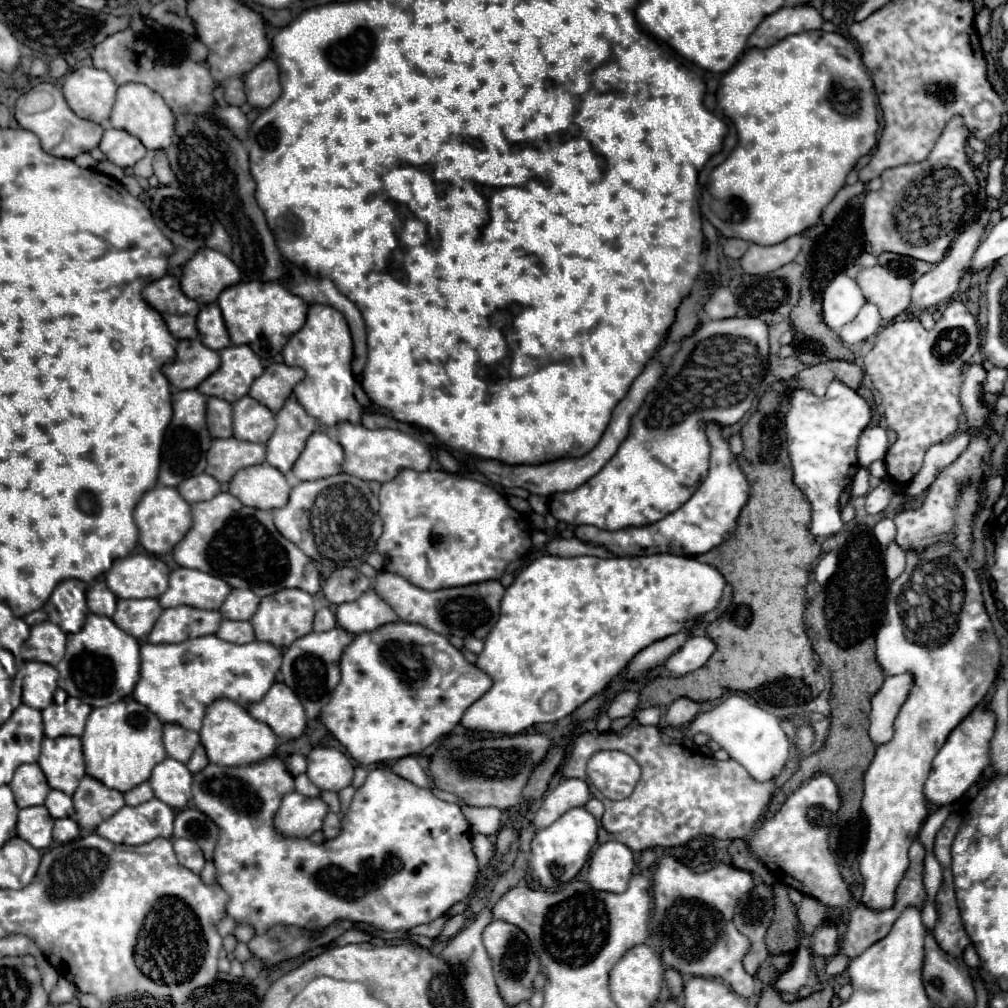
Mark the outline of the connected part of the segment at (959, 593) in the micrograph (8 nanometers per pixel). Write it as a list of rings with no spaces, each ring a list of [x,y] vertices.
[[[944,542],[934,544],[934,548],[926,548],[922,554],[908,552],[906,562],[904,574],[894,580],[894,586],[890,588],[886,622],[876,636],[876,660],[884,672],[888,676],[910,672],[914,676],[914,686],[898,712],[892,740],[876,748],[876,756],[864,774],[862,812],[868,820],[868,842],[860,856],[860,874],[864,882],[862,904],[874,912],[894,906],[896,888],[908,868],[908,848],[928,816],[924,782],[930,774],[930,764],[946,742],[946,736],[984,700],[998,676],[1002,656],[998,636],[994,634],[992,622],[984,610],[976,574],[968,568],[968,562],[958,556],[956,548]]]

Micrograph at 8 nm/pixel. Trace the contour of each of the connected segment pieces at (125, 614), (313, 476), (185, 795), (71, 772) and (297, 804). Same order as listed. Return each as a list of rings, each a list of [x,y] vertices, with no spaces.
[[[154,598],[118,600],[116,614],[112,616],[112,620],[126,634],[140,640],[150,634],[150,628],[154,626],[154,620],[158,620],[160,614],[162,614],[162,606]]]
[[[314,432],[300,458],[292,466],[292,474],[298,480],[318,480],[340,472],[344,460],[342,446],[326,432]]]
[[[164,758],[160,764],[156,764],[148,782],[154,788],[154,796],[172,808],[184,808],[188,804],[188,800],[192,798],[192,772],[186,768],[186,764],[174,760],[174,758]]]
[[[60,736],[60,738],[44,738],[42,752],[38,758],[42,772],[50,788],[62,790],[68,796],[74,794],[78,782],[86,774],[82,742],[78,736]]]
[[[292,792],[282,798],[274,824],[284,836],[312,836],[322,828],[322,820],[328,812],[328,804],[322,798],[308,798],[300,792]]]

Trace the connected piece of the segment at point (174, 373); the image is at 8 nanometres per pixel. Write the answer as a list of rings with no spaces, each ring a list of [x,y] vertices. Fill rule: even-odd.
[[[180,340],[176,360],[162,366],[162,374],[178,390],[198,388],[214,368],[218,368],[218,352],[206,348],[200,340]]]

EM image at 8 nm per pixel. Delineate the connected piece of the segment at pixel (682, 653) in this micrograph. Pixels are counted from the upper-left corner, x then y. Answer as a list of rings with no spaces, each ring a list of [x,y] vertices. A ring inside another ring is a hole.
[[[692,636],[676,652],[672,652],[666,658],[664,666],[672,676],[684,676],[684,674],[694,672],[696,668],[704,666],[714,650],[716,650],[716,646],[708,636]]]

